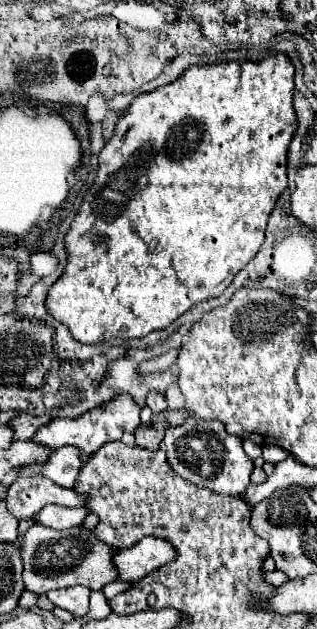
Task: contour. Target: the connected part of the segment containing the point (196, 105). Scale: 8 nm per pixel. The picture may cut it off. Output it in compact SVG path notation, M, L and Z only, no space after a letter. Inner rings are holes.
M273 53L261 61L217 61L209 65L189 65L181 77L173 83L157 87L149 93L141 93L133 99L131 107L119 119L113 137L107 141L99 155L97 183L85 195L81 209L65 237L67 267L57 283L53 283L47 295L49 313L71 329L71 335L89 345L103 343L111 337L131 339L145 337L151 331L165 329L193 305L219 297L233 277L257 255L263 243L263 231L267 219L275 207L279 195L287 189L287 153L289 143L297 131L297 115L293 107L295 93L295 65L285 53ZM123 169L137 169L135 181L117 181L117 173Z

